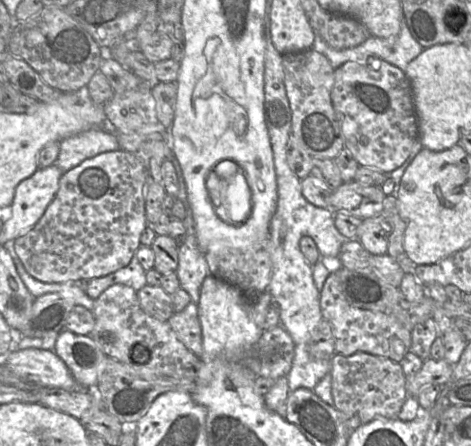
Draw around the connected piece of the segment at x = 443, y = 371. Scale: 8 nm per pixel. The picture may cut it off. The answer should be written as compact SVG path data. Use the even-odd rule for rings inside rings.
M425 359L421 369L416 374L406 377L407 397L417 397L423 388L430 385L447 384L452 372L453 366L444 359Z

